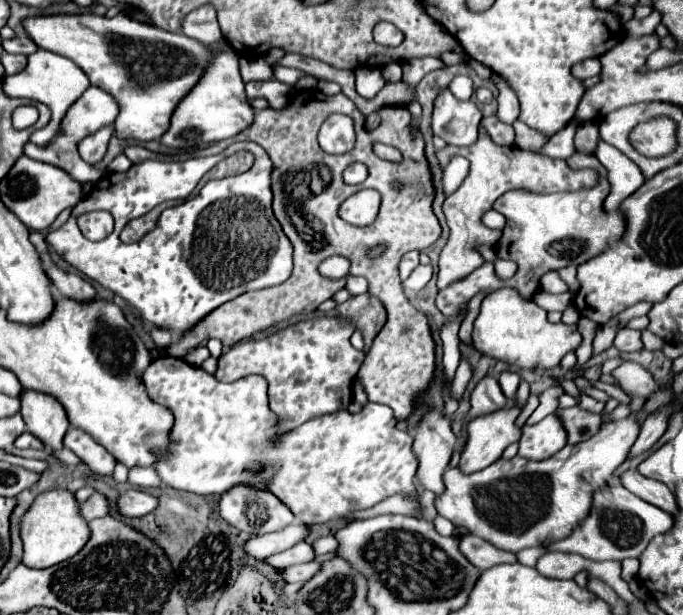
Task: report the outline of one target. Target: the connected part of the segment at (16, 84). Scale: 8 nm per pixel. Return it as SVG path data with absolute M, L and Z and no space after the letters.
M35 51L29 55L29 63L21 73L3 77L3 91L7 97L23 97L23 99L33 99L39 103L45 103L51 109L51 121L47 127L35 131L29 141L38 146L46 146L59 133L61 119L65 117L67 109L77 101L83 92L91 85L89 77L79 69L75 63L71 63L63 55L55 55L51 51Z

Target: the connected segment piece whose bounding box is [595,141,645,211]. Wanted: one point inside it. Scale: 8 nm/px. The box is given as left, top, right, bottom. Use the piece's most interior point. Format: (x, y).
(624, 176)

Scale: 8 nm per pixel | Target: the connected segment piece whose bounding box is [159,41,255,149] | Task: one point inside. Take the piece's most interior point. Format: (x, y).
(218, 108)

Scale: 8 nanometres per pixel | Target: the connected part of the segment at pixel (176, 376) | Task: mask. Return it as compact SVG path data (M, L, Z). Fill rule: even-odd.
M163 355L153 359L145 369L143 383L151 401L167 407L175 415L167 453L155 461L159 479L169 487L199 495L221 495L237 483L249 483L261 489L267 487L287 503L299 521L307 525L325 523L359 509L369 509L397 493L417 493L415 473L419 463L413 453L413 437L395 427L395 415L387 405L365 403L363 411L355 415L347 409L323 415L303 423L287 435L277 435L277 443L267 443L271 427L275 427L275 415L267 405L267 381L259 375L243 377L233 383L221 383L201 367Z

